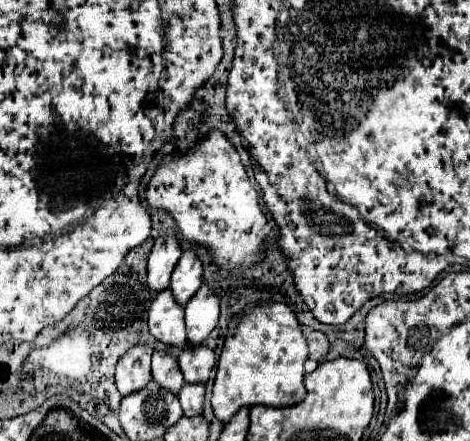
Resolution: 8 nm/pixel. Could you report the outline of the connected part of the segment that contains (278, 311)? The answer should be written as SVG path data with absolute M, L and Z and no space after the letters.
M269 303L247 313L237 325L235 333L229 333L217 365L215 387L211 405L215 417L227 423L241 407L267 405L267 407L291 407L303 401L303 363L309 357L307 341L301 333L301 325L295 313L285 303Z

